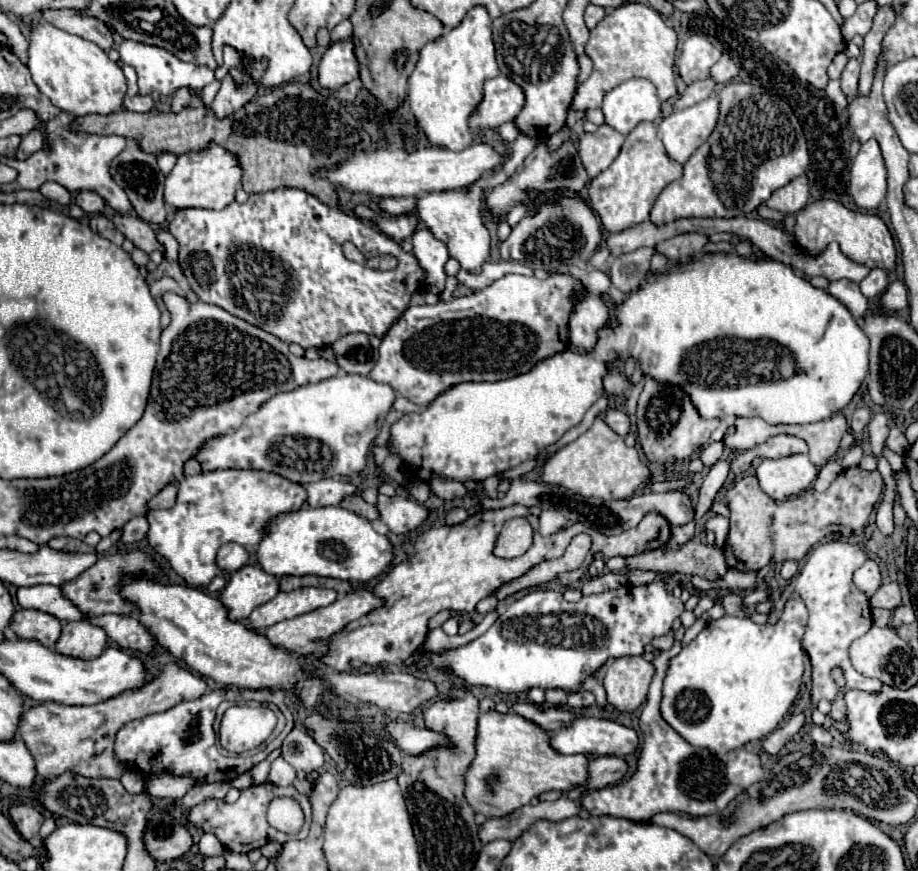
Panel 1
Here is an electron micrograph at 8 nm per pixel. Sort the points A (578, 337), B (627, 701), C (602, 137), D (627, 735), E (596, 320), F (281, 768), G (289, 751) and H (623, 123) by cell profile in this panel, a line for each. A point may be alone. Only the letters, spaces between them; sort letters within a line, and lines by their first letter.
A E
B
C
D
F
G
H

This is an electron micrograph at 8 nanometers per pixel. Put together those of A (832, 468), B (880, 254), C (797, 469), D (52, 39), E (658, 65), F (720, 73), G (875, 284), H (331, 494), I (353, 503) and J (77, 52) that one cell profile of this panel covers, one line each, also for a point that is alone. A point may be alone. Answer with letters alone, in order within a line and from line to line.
A
B
C
D J
E
F
G
H
I

